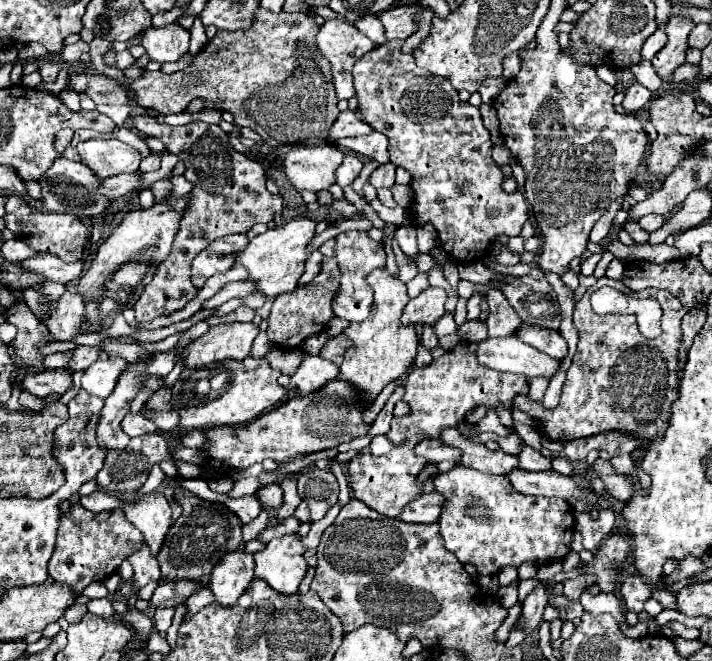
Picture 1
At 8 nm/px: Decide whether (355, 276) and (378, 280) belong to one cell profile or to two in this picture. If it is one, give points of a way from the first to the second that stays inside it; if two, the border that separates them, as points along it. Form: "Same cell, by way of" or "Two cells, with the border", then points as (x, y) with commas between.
Two cells, with the border (350, 323), (363, 322), (363, 320), (370, 316), (374, 302), (374, 292), (366, 279), (373, 270), (385, 269)

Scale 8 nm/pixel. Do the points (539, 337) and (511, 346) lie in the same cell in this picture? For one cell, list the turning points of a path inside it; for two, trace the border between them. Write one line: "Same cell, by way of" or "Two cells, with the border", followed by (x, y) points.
Two cells, with the border (515, 335), (519, 340), (534, 346), (537, 350), (562, 361)

